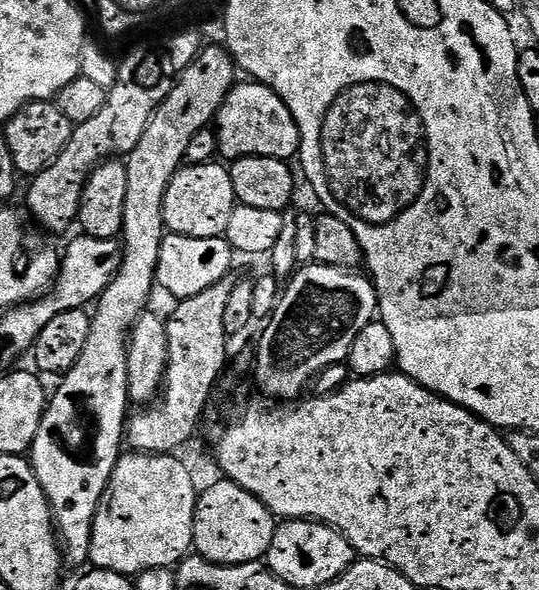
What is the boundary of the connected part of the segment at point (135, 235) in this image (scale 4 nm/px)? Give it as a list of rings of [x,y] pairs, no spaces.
[[[206,45],[201,53],[197,55],[196,60],[186,68],[183,73],[177,78],[175,88],[171,88],[171,92],[167,96],[167,100],[163,100],[163,104],[159,104],[159,108],[151,116],[151,120],[147,124],[147,132],[143,132],[142,138],[139,139],[139,144],[135,144],[135,148],[124,159],[125,174],[123,174],[123,181],[127,184],[127,200],[125,201],[125,208],[123,210],[123,224],[121,225],[121,234],[123,235],[123,257],[121,260],[121,267],[117,269],[116,274],[110,280],[103,293],[96,299],[97,314],[92,315],[93,323],[91,324],[91,332],[87,334],[87,345],[83,348],[83,352],[79,352],[79,360],[75,360],[72,368],[65,371],[61,382],[57,386],[57,391],[52,391],[51,397],[48,399],[48,406],[42,416],[42,422],[39,424],[38,434],[34,438],[33,447],[31,449],[31,465],[35,476],[39,480],[39,484],[43,488],[43,492],[47,496],[49,506],[53,510],[55,519],[55,529],[59,535],[60,541],[63,543],[63,554],[66,559],[69,558],[75,565],[86,565],[89,562],[89,549],[91,548],[91,540],[93,539],[93,521],[97,515],[97,510],[101,507],[101,497],[105,494],[105,489],[109,486],[109,481],[113,475],[113,470],[117,467],[117,461],[121,459],[123,453],[123,443],[126,441],[126,427],[127,419],[130,417],[131,399],[129,397],[129,377],[127,376],[127,362],[129,360],[129,340],[133,333],[133,325],[141,319],[141,315],[146,313],[146,306],[148,298],[151,296],[154,283],[157,281],[157,265],[159,264],[159,248],[163,244],[165,235],[167,233],[165,228],[165,221],[163,220],[163,196],[167,192],[167,188],[171,184],[173,177],[177,175],[178,170],[181,169],[183,163],[186,161],[185,153],[187,148],[191,145],[197,133],[206,129],[216,119],[217,113],[220,112],[222,104],[227,100],[227,96],[233,90],[235,83],[238,81],[239,71],[237,63],[234,61],[232,54],[224,45],[218,46]]]

